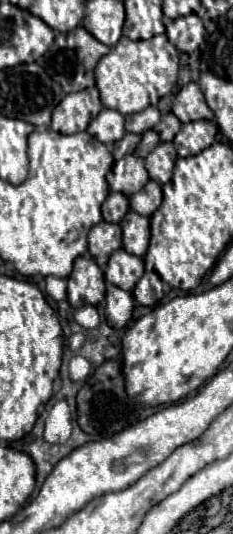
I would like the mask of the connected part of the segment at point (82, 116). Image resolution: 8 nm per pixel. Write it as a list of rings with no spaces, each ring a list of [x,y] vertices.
[[[85,88],[73,94],[67,94],[51,114],[51,130],[61,134],[83,132],[91,118],[101,112],[101,100],[97,88]]]

